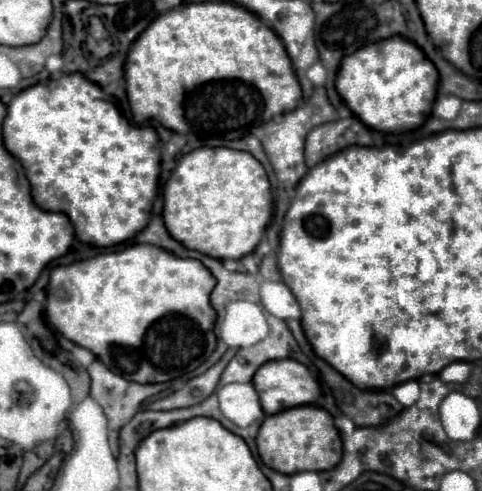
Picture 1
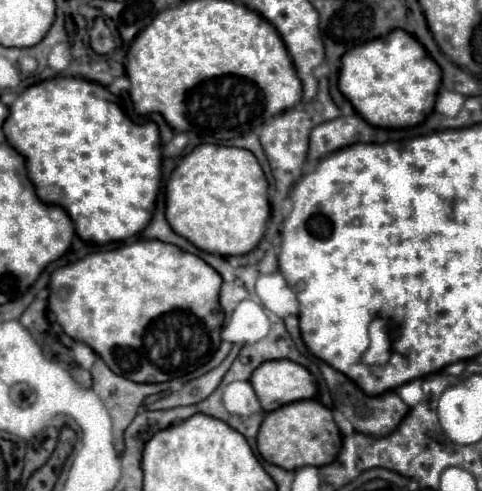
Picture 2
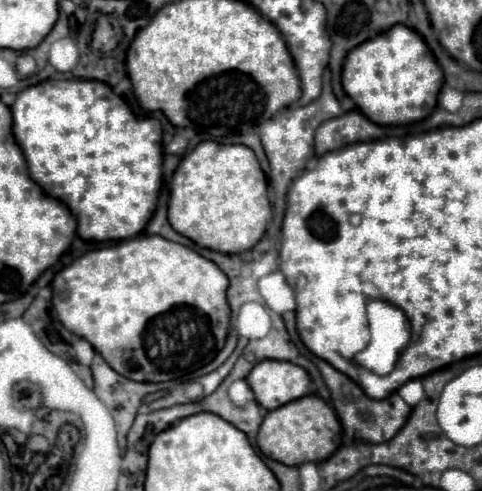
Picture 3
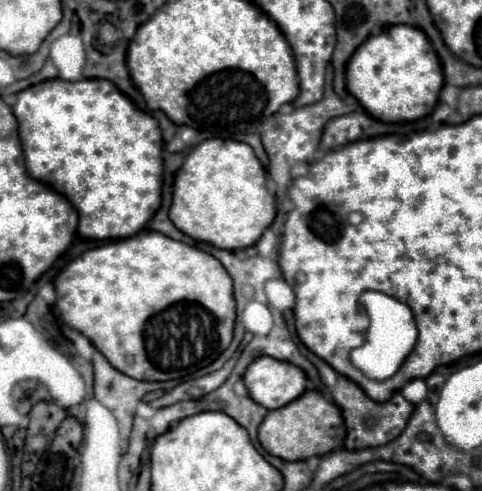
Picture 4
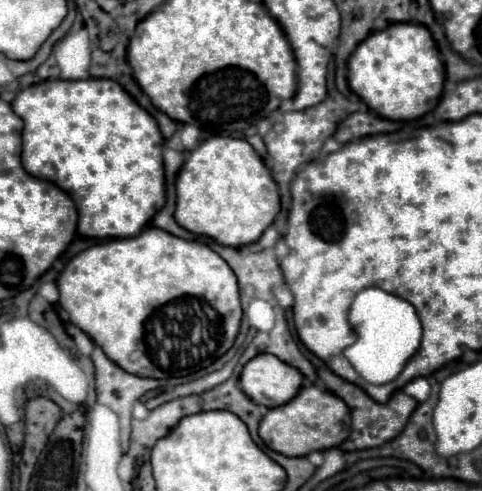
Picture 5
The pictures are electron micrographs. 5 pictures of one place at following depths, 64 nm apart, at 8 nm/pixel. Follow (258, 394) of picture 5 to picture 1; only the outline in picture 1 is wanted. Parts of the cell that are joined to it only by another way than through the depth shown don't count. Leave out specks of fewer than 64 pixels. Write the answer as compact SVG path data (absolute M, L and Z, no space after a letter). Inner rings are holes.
M272 360L260 366L260 370L254 376L254 388L260 394L260 404L268 416L284 412L288 408L298 408L298 406L312 406L320 398L320 386L316 378L310 374L310 370L296 362L296 360Z

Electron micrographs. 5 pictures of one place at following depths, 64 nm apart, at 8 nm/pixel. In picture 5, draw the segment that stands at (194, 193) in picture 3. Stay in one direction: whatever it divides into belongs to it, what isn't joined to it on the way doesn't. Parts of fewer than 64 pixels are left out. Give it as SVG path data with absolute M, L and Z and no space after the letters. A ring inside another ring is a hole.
M219 135L208 138L190 154L178 172L174 220L196 236L208 236L232 248L252 244L274 222L278 212L278 186L246 140Z

